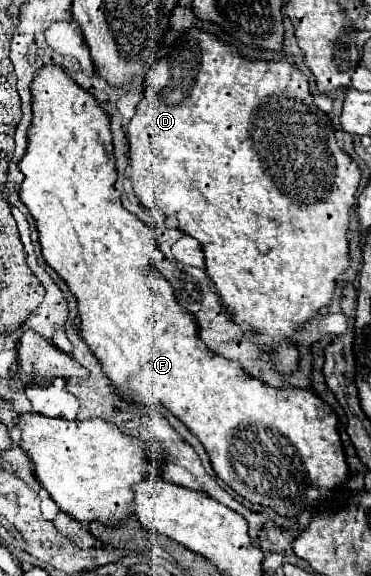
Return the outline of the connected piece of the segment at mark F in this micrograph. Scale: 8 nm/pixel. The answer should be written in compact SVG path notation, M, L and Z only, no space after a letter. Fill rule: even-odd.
M46 65L46 67L42 67L38 71L38 75L32 81L32 107L34 107L34 119L32 119L32 125L28 129L28 151L26 151L26 155L22 157L22 161L18 165L20 171L26 177L24 183L20 185L20 199L28 207L30 215L36 219L36 229L40 233L40 245L42 245L44 261L66 281L68 289L78 299L80 335L82 335L82 339L86 341L86 345L90 347L94 357L100 361L104 375L112 381L112 385L116 387L120 397L126 399L126 401L142 403L142 405L164 405L204 445L204 449L210 455L210 463L212 463L216 475L228 487L232 487L238 495L242 495L250 503L270 507L272 511L276 511L282 517L298 517L312 503L322 503L322 501L328 501L328 499L336 499L338 497L338 487L348 481L348 465L346 465L344 449L342 449L340 435L338 435L338 429L336 429L336 425L338 425L336 413L316 393L312 393L308 389L272 389L272 387L264 385L260 379L246 375L238 363L228 361L228 359L224 359L220 355L214 355L212 351L204 347L204 343L200 341L199 330L194 317L186 309L182 309L182 305L176 301L176 297L172 293L170 283L152 265L150 253L156 249L154 231L146 223L142 223L136 215L126 211L122 207L122 203L120 203L120 193L114 187L114 183L116 183L116 159L114 159L114 153L112 153L110 119L100 109L96 99L88 91L80 89L62 69L58 69L56 65Z

